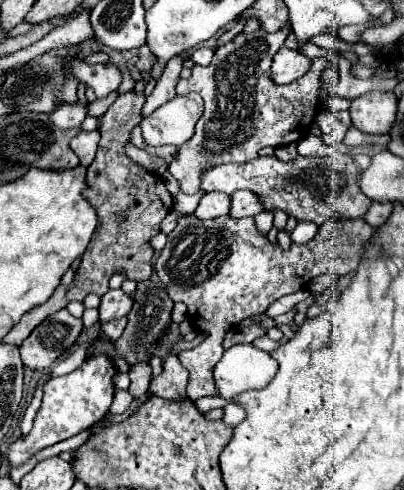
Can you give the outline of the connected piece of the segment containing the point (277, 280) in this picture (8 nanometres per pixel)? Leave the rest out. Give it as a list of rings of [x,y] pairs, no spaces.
[[[181,216],[155,268],[161,282],[167,286],[169,298],[173,302],[183,302],[189,310],[191,324],[207,334],[199,346],[178,355],[181,364],[189,370],[187,396],[191,400],[217,396],[213,368],[225,352],[223,338],[233,326],[253,314],[263,314],[271,302],[297,292],[319,274],[351,274],[359,264],[359,256],[363,256],[361,244],[371,234],[373,228],[363,218],[335,218],[327,220],[309,244],[291,244],[287,252],[281,252],[277,244],[269,242],[267,236],[257,230],[253,218],[235,220],[231,216],[219,216],[213,220],[199,220],[195,216]]]

